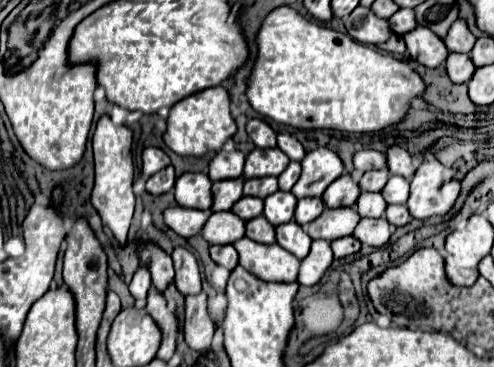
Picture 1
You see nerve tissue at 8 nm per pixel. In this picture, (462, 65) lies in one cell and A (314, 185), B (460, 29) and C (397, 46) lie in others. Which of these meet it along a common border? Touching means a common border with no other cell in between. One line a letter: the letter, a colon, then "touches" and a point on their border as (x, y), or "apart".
A: apart
B: touches (459, 52)
C: apart

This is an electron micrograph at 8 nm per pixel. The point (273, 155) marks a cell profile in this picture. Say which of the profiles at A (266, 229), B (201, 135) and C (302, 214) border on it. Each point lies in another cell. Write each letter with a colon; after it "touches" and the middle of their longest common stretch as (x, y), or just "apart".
A: apart
B: apart
C: apart

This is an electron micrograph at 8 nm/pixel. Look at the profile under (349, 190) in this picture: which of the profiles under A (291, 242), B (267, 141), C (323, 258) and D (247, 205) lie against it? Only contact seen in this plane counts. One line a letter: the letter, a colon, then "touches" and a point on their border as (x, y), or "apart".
A: apart
B: apart
C: apart
D: apart

